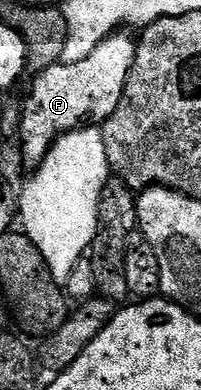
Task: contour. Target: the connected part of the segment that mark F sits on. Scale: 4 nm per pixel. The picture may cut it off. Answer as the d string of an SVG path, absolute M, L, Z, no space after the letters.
M129 33L108 35L83 61L56 63L38 74L41 76L34 81L21 115L21 155L27 162L40 165L53 148L53 142L65 132L96 127L107 122L111 113L119 109L137 52L137 39L121 34Z

